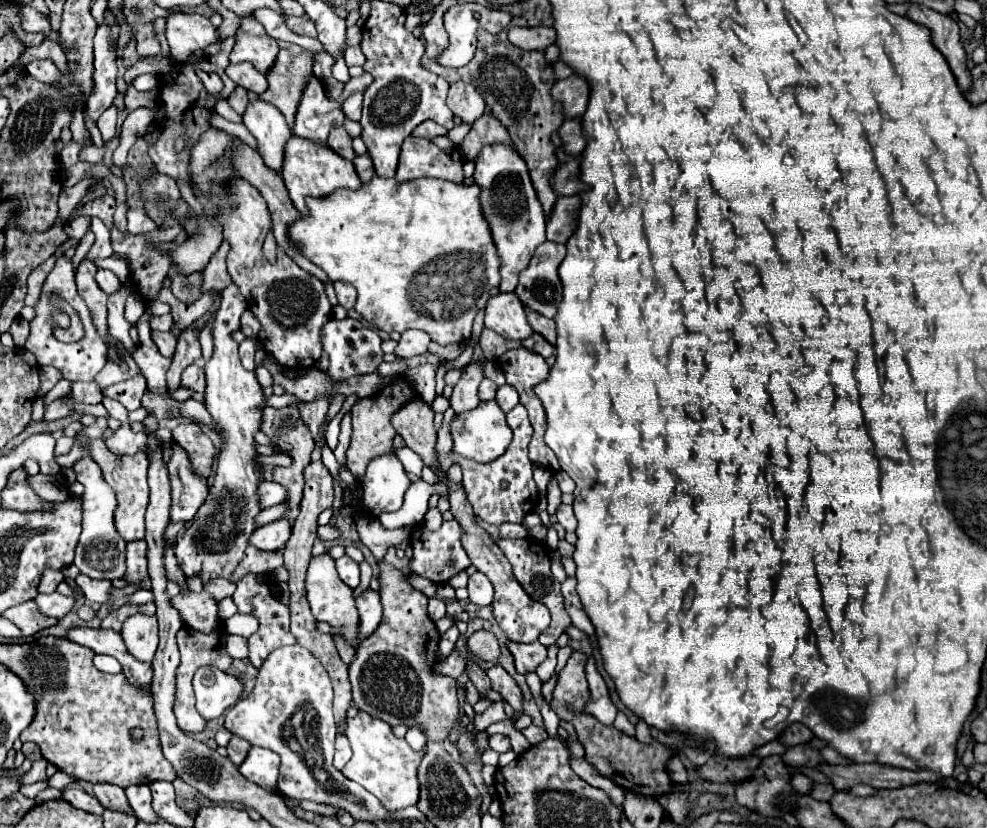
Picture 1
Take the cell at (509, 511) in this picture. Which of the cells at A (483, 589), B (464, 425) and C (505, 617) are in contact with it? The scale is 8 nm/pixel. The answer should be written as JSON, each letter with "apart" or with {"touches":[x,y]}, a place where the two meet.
{"A":"apart","B":{"touches":[505,449]},"C":{"touches":[469,504]}}

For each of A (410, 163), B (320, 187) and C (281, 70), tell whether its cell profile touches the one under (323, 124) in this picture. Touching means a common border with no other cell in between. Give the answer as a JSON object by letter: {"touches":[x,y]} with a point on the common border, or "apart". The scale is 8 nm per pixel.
{"A":"apart","B":{"touches":[309,138]},"C":{"touches":[299,97]}}

